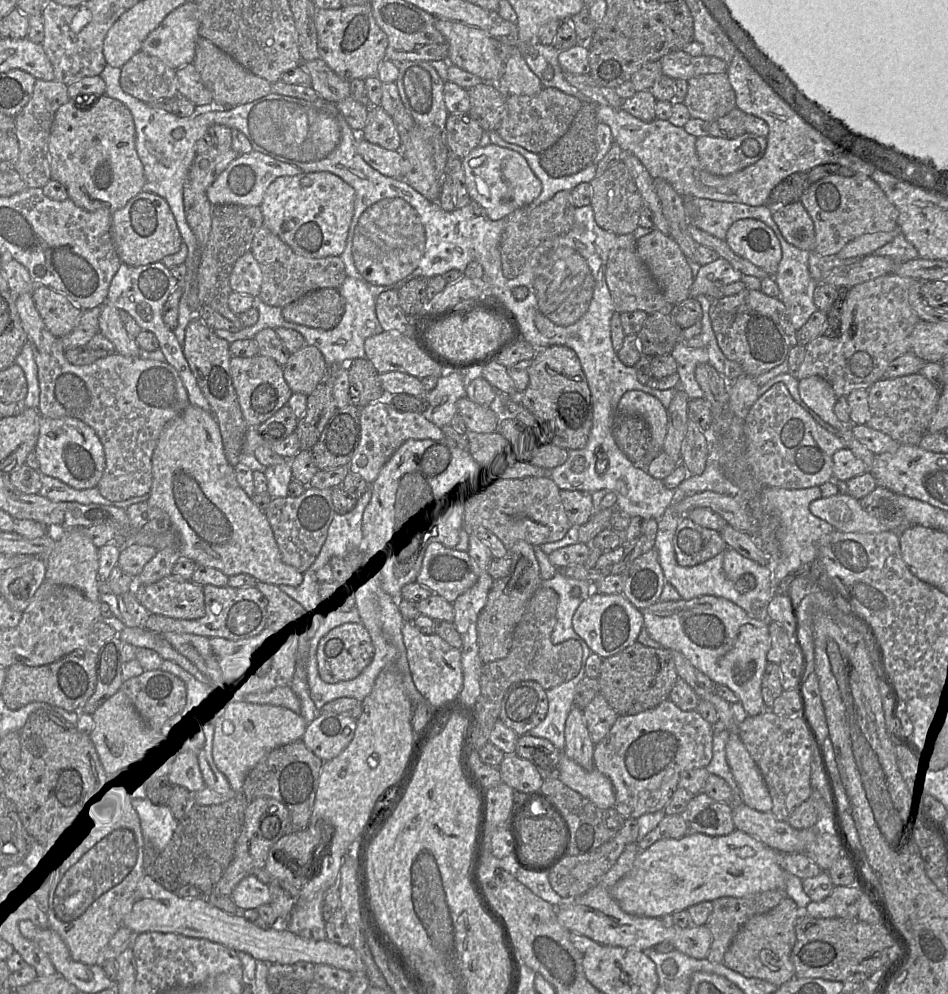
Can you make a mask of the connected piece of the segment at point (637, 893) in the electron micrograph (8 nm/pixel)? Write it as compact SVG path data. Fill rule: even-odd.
M738 829L723 836L687 834L679 839L660 839L638 853L631 871L612 886L610 894L628 914L661 918L720 897L747 897L785 889L790 874L779 865L777 854Z

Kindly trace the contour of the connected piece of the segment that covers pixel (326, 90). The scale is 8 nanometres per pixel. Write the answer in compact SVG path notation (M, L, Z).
M322 59L303 61L301 66L310 74L312 88L321 99L337 103L350 96L350 84L338 76Z

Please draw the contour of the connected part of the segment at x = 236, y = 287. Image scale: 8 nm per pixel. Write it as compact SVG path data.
M251 251L246 252L235 263L229 285L232 291L257 297L262 285L262 272Z

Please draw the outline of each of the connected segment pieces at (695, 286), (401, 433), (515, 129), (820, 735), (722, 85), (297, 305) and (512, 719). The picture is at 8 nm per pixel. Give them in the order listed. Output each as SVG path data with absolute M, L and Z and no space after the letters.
M721 257L702 266L696 263L692 272L693 283L690 288L690 296L694 298L699 295L711 296L715 290L740 281L743 276L740 271Z
M388 396L380 397L378 401L360 408L360 439L348 469L368 484L372 484L382 467L405 441L444 438L441 428L427 420L421 413L398 411L391 405Z
M543 87L534 96L506 95L506 116L496 132L506 142L539 154L568 131L581 105L580 99L551 87Z
M816 673L807 676L803 692L807 719L815 732L818 742L823 744L824 740L830 739L830 737Z
M727 73L706 74L687 81L683 104L691 118L711 123L736 108L736 95Z
M323 288L314 290L300 299L284 306L285 320L322 330L335 328L345 311L345 299L338 289Z
M521 681L507 689L499 719L520 737L540 724L547 711L546 690L535 681Z

